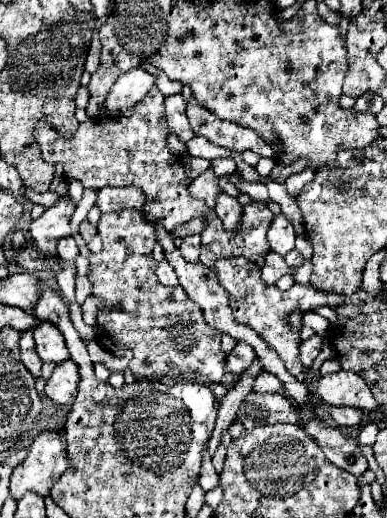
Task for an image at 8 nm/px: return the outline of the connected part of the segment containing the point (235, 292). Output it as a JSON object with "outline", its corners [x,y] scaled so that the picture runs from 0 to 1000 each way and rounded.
{"outline":[[[576,500],[571,508],[561,508],[561,519],[550,523],[561,527],[571,550],[589,564],[592,589],[607,620],[649,631],[674,654],[685,654],[685,662],[695,662],[695,670],[716,678],[716,685],[726,689],[726,697],[736,701],[752,724],[783,720],[778,693],[773,693],[778,651],[773,643],[757,643],[747,635],[747,604],[757,597],[778,597],[783,604],[793,604],[804,593],[819,593],[819,589],[860,593],[871,585],[886,585],[891,573],[819,562],[804,550],[757,550],[747,562],[721,562],[716,554],[685,550],[674,539],[674,523],[659,515],[659,508],[643,508],[638,500]]]}

